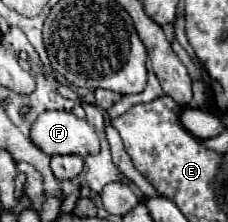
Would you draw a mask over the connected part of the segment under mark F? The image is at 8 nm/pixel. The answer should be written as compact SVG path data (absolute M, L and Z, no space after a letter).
M64 110L40 114L30 130L30 138L48 156L94 156L100 152L100 132L86 118Z

